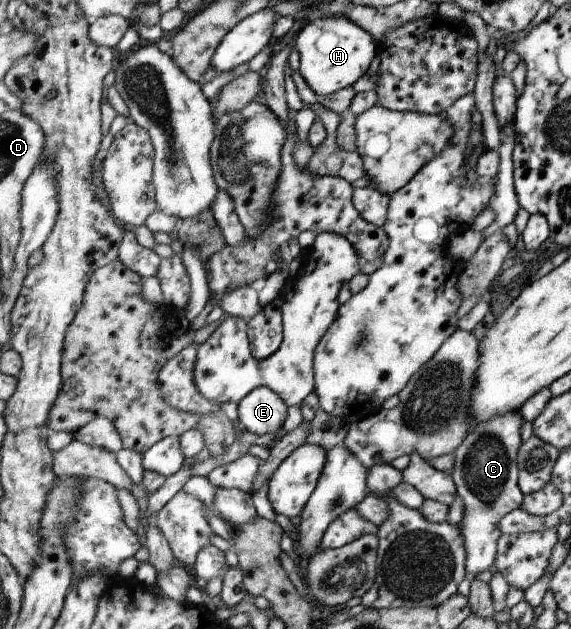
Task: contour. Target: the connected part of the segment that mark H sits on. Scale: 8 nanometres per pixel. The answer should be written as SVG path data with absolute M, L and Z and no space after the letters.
M340 16L310 21L296 34L295 47L300 60L300 71L310 88L320 96L330 96L352 87L366 76L372 60L379 56L382 42L356 22Z

